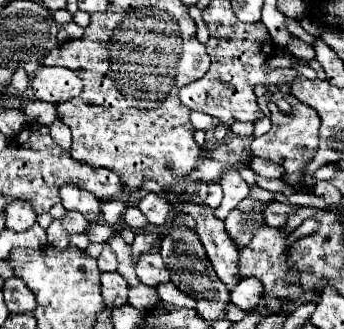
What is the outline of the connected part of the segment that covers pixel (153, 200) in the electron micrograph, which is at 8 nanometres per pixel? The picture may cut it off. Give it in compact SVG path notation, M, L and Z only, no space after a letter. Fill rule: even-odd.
M147 193L141 201L139 201L139 209L145 213L147 221L153 225L163 225L169 219L169 209L171 205L167 203L165 197L157 195L157 193Z

